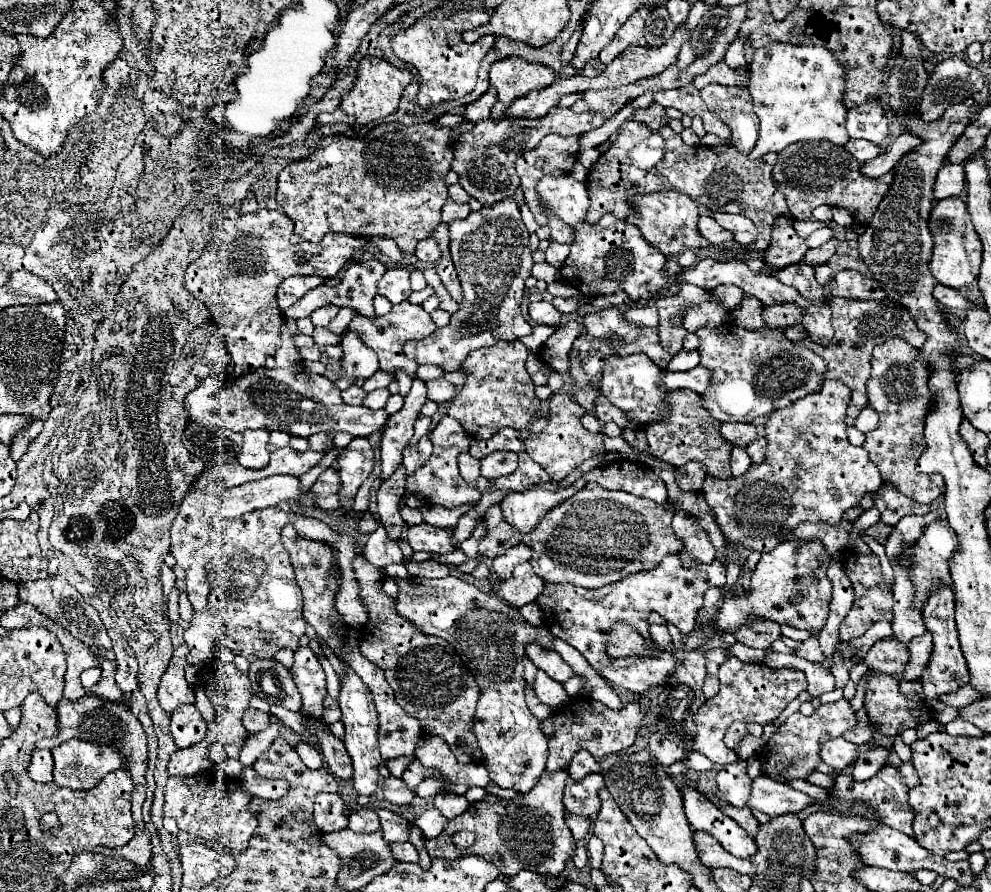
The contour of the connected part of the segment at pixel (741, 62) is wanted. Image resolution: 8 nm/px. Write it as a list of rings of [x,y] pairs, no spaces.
[[[736,38],[736,40],[730,44],[724,62],[726,62],[730,68],[744,68],[744,66],[746,66],[746,60],[744,60],[744,42],[742,42],[740,38]]]

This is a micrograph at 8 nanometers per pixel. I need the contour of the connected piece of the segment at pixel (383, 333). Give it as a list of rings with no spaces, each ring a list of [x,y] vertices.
[[[408,300],[396,304],[386,316],[380,316],[374,322],[368,322],[366,318],[354,318],[350,326],[356,326],[356,330],[360,330],[360,336],[364,338],[364,342],[368,342],[368,346],[378,354],[382,370],[396,372],[396,368],[404,368],[410,376],[414,376],[418,366],[416,366],[416,362],[408,362],[408,358],[404,358],[404,354],[402,354],[404,342],[408,342],[412,338],[426,338],[428,334],[432,334],[436,330],[436,324],[432,322],[430,314],[420,304],[412,304]]]

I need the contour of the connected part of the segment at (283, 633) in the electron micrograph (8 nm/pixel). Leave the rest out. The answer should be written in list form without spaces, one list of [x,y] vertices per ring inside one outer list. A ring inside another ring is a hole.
[[[276,506],[244,514],[242,518],[220,520],[208,548],[212,550],[208,574],[214,576],[210,600],[212,610],[246,610],[246,620],[228,616],[226,632],[220,638],[220,644],[250,662],[270,658],[282,648],[296,650],[300,646],[298,638],[304,636],[300,588],[292,578],[288,552],[280,546],[280,530],[286,524],[288,514]]]

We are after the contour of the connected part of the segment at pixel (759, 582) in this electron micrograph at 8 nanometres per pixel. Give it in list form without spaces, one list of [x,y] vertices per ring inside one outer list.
[[[782,542],[772,552],[762,554],[750,578],[750,592],[742,596],[724,596],[716,618],[690,634],[682,634],[684,650],[692,650],[704,646],[716,632],[734,634],[740,626],[750,624],[748,618],[754,620],[772,620],[776,624],[788,624],[798,630],[808,630],[812,636],[818,636],[828,618],[828,600],[830,600],[830,580],[826,578],[826,568],[830,564],[830,556],[820,546],[820,542]]]

